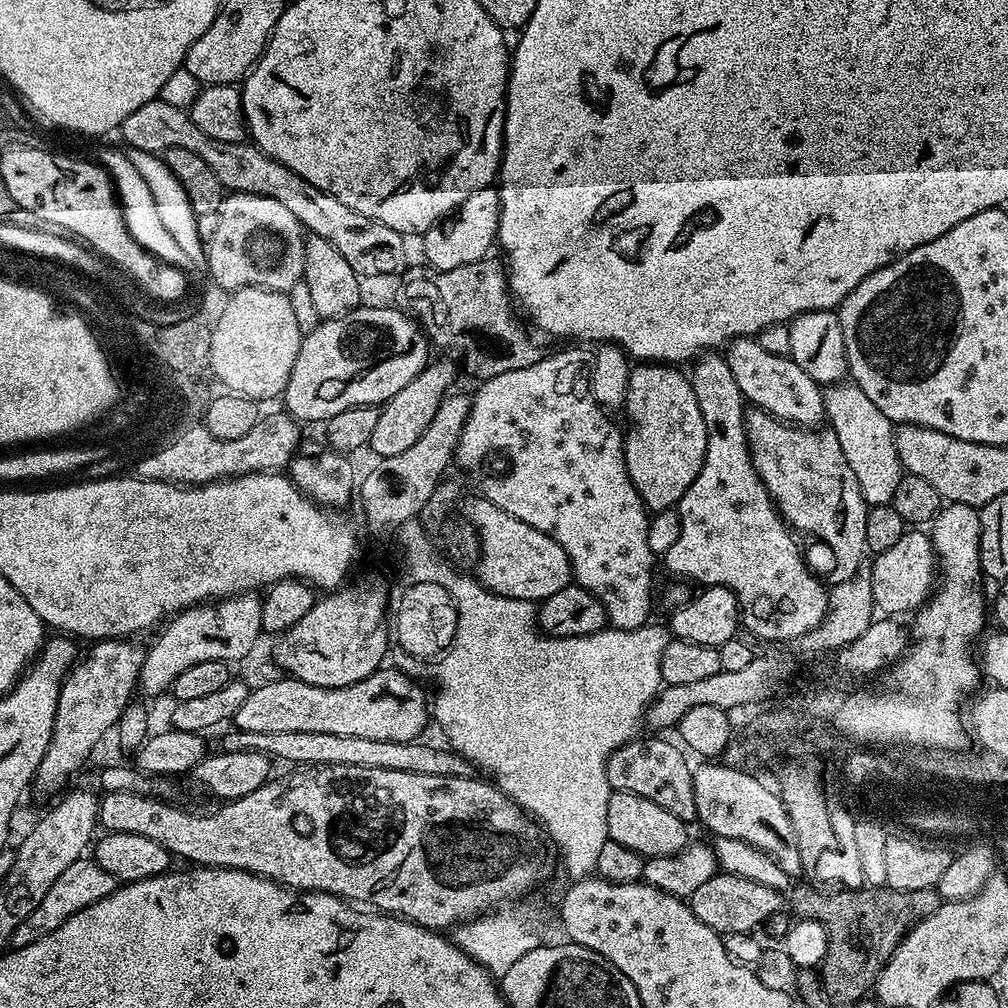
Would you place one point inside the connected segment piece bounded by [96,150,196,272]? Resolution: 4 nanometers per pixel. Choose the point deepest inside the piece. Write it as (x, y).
(142, 219)

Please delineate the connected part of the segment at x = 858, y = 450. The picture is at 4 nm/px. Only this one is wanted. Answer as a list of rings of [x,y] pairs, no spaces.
[[[841,382],[829,385],[824,391],[824,409],[830,428],[842,446],[843,454],[858,480],[863,498],[870,506],[887,504],[891,501],[898,482],[904,475],[898,458],[895,429],[874,402],[857,385]]]

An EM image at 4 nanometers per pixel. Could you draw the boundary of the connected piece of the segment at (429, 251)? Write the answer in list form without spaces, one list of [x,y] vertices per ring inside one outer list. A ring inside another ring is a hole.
[[[494,186],[483,188],[482,190],[475,191],[474,194],[460,204],[456,212],[450,217],[445,217],[444,220],[436,224],[428,232],[423,233],[422,250],[426,258],[425,263],[434,269],[438,270],[454,270],[460,266],[469,265],[470,262],[480,261],[485,259],[491,252],[491,246],[495,245],[499,237],[501,218],[501,202],[499,189]]]

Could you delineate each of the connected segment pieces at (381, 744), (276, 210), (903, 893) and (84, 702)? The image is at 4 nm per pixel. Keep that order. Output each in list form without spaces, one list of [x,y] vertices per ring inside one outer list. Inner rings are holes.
[[[231,730],[221,738],[218,744],[222,752],[242,752],[254,750],[275,758],[277,761],[289,760],[292,766],[311,766],[313,764],[341,764],[342,766],[370,766],[382,770],[402,770],[414,774],[434,774],[435,776],[472,776],[472,760],[451,747],[435,748],[423,742],[408,743],[383,741],[375,738],[358,738],[354,734],[314,734],[313,732],[295,732],[278,730],[266,734]]]
[[[233,192],[225,195],[220,207],[220,221],[214,238],[206,245],[206,265],[212,271],[216,284],[224,290],[237,288],[269,288],[271,292],[291,293],[293,286],[304,278],[306,262],[306,233],[304,227],[286,210],[286,206],[274,202],[274,198],[262,198],[258,194]]]
[[[861,886],[839,891],[827,896],[816,888],[800,888],[790,896],[790,908],[792,904],[799,919],[814,919],[825,927],[828,949],[818,972],[823,991],[833,1001],[841,1000],[852,1006],[873,991],[884,963],[892,957],[904,935],[939,909],[942,897],[935,887],[900,890],[889,886]]]
[[[132,638],[97,640],[89,647],[92,649],[88,657],[73,664],[72,671],[64,677],[54,714],[50,746],[46,746],[46,754],[36,771],[34,788],[38,791],[59,793],[65,789],[68,779],[91,758],[100,739],[108,731],[111,733],[118,724],[120,715],[137,691],[144,661],[145,645],[136,642]]]

